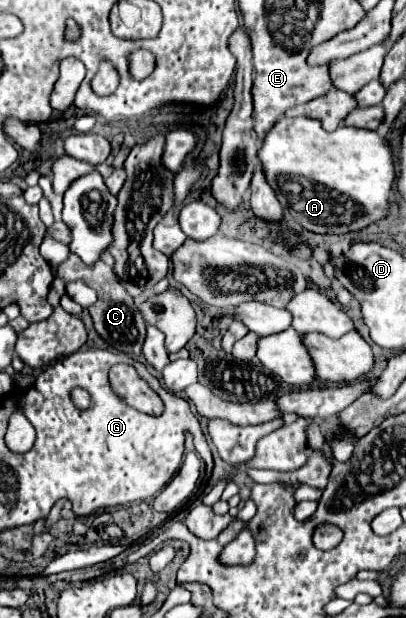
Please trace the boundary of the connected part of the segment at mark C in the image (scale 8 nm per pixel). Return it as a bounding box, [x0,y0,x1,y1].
[56,255,146,357]

